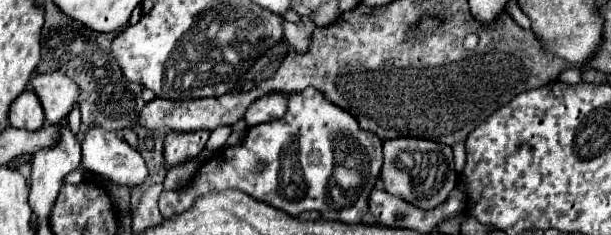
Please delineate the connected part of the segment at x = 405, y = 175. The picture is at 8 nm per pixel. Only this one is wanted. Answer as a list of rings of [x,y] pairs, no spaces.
[[[401,137],[385,141],[383,151],[385,151],[385,161],[381,169],[381,179],[385,183],[385,191],[409,201],[415,207],[433,209],[441,205],[457,185],[453,151],[449,145],[441,145],[427,139]]]

